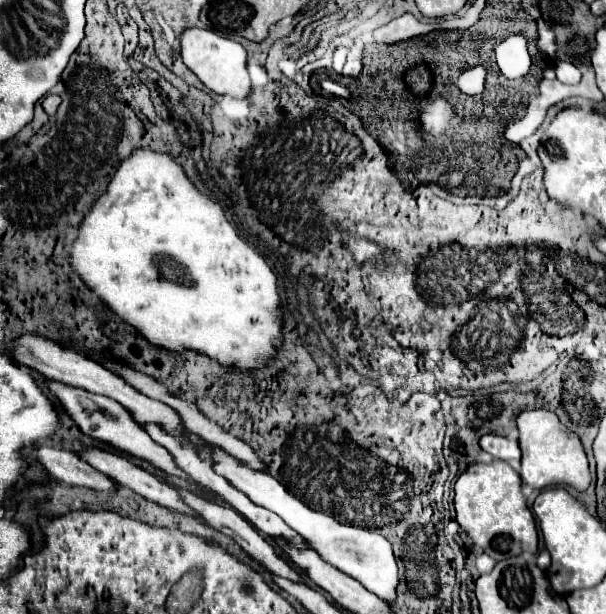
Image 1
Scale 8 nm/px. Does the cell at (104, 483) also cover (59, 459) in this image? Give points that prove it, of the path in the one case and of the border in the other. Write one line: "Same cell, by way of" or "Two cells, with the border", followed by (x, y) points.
Same cell, by way of (69, 469)

